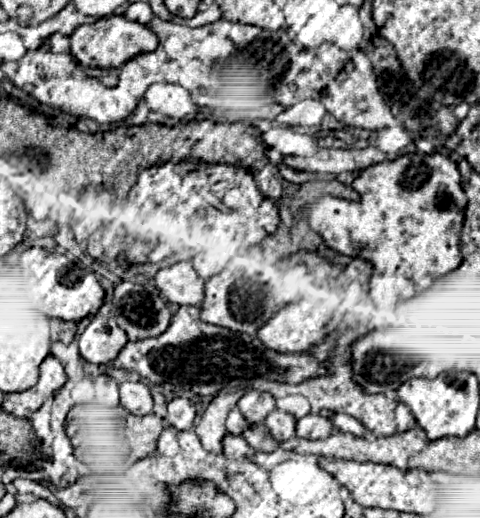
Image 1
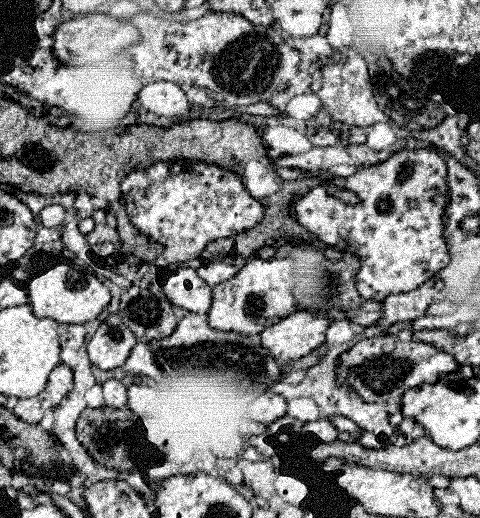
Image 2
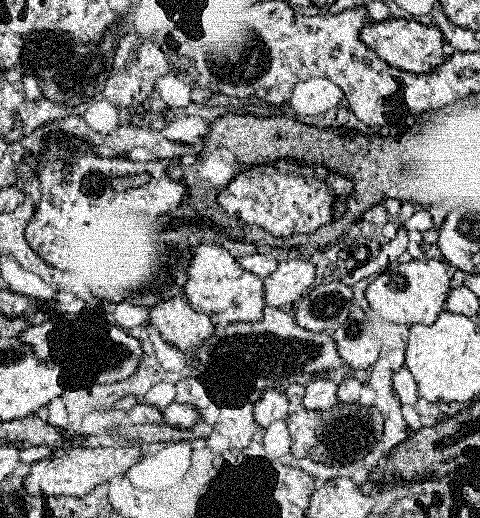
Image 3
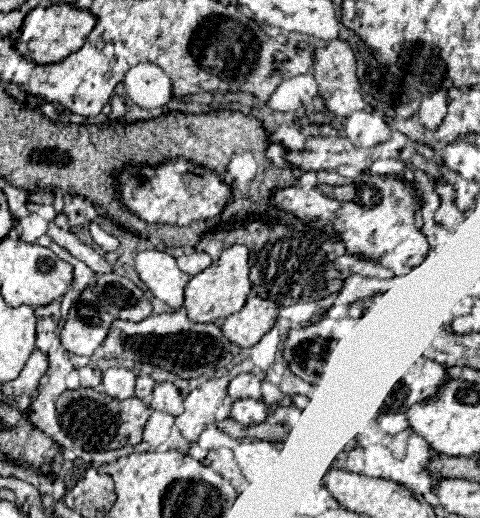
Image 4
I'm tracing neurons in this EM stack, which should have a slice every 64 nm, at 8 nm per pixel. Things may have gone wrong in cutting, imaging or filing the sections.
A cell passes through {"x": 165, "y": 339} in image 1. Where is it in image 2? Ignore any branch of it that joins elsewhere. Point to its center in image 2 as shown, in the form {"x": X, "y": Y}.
{"x": 195, "y": 359}

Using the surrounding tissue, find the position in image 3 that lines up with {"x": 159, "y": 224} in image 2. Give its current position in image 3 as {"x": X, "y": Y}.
{"x": 315, "y": 220}

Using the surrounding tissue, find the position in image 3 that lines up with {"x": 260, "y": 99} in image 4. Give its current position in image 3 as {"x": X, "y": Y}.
{"x": 201, "y": 100}

